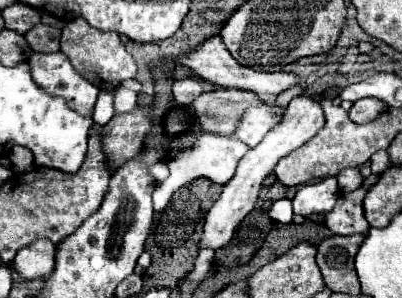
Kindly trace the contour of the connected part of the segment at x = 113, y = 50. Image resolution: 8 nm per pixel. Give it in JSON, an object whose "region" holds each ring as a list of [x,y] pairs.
{"region":[[[77,18],[77,22],[71,22],[63,34],[61,34],[61,52],[71,58],[73,68],[85,76],[89,82],[93,82],[99,90],[113,90],[121,80],[135,78],[137,66],[133,56],[125,50],[125,44],[121,42],[119,34],[113,32],[101,32],[93,28],[83,18]]]}

